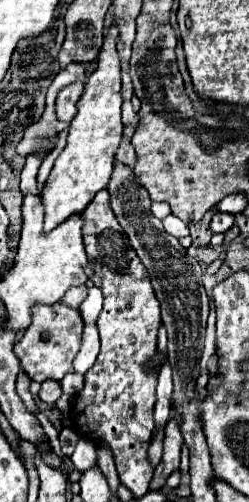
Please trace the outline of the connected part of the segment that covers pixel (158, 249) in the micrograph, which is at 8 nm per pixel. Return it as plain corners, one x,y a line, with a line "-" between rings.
116,163
112,179
108,183
108,193
112,199
112,211
118,217
124,233
130,239
130,245
138,253
140,261
148,269
152,287
162,305
162,323
168,331
168,359
174,371
174,393
172,403
176,413
182,417
182,435
190,449
190,479
214,479
210,467
210,453
206,447
206,439
202,427
198,423
198,405
196,405
196,379
200,375
198,363
204,349
204,333
208,319
208,295
202,285
202,267
196,259
188,257
186,249
178,243
176,237
168,235
162,227
162,221
150,213
150,195
138,183
132,169
122,163

